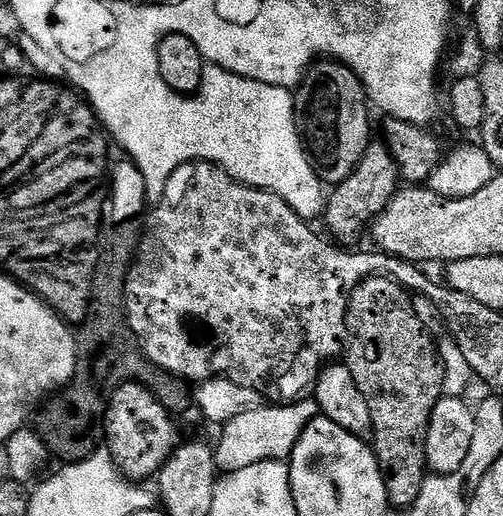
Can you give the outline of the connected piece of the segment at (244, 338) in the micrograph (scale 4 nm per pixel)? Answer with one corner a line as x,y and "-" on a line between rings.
186,162
183,166
178,166
176,170
171,174
171,182
177,184
177,182
188,182
191,187
188,190
183,190
176,196
172,202
163,202
155,210
155,215
152,216
151,222
149,218
149,229
145,234
145,241
141,246
141,253
137,258
137,265
132,269
127,280
127,313
135,327
139,331
139,337
143,340
142,353
145,355
146,361
157,364
162,370
167,370
170,374
176,374
177,377
184,380
190,380
192,383
198,384
209,380
210,378
228,378
233,380
233,384
241,384
245,388
253,388
258,390
260,395
267,396
272,394
272,399
275,400
299,400
307,394
315,386
315,381
319,378
319,373
323,370
323,365
326,362
331,362
335,357
344,353
345,347
349,341
349,319
347,317
347,309
351,303
351,294
357,287
363,283
366,278
390,278
392,282
403,287
408,294
415,296
418,295
419,290
419,270
420,267
414,262
407,262
403,258
394,258
392,254
384,254
382,252
374,252
375,254
350,254
347,250
342,250
339,246
334,246
331,242
326,242
317,231
314,230
312,223
308,219
297,216
297,212
293,212
293,208
289,208
289,204
285,200
281,200
281,196
277,196
273,192
268,190
259,190
255,186
247,186
245,183
239,181
239,179
233,177
229,171
223,170
220,166
216,166
213,162

